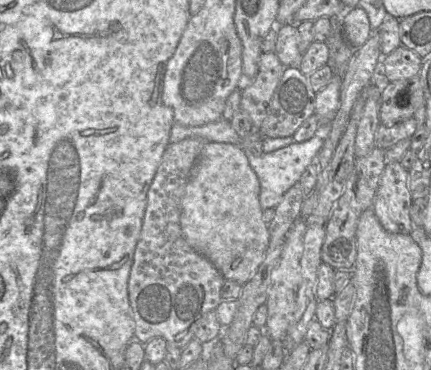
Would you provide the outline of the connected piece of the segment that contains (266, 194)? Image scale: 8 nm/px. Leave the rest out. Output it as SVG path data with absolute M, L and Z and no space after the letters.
M321 122L313 137L307 141L293 142L273 152L264 153L260 157L253 156L250 151L244 151L260 183L259 202L262 210L274 209L282 201L284 194L300 181L306 168L315 162L330 131L331 122Z

